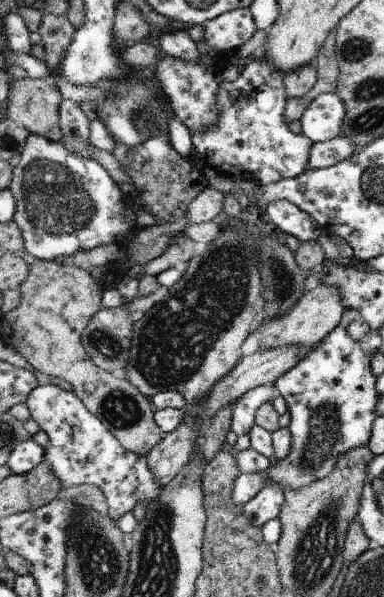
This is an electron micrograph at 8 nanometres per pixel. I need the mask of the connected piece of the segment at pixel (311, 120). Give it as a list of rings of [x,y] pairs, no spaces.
[[[323,93],[304,110],[300,121],[302,134],[313,143],[331,140],[340,134],[346,108],[336,93]]]

